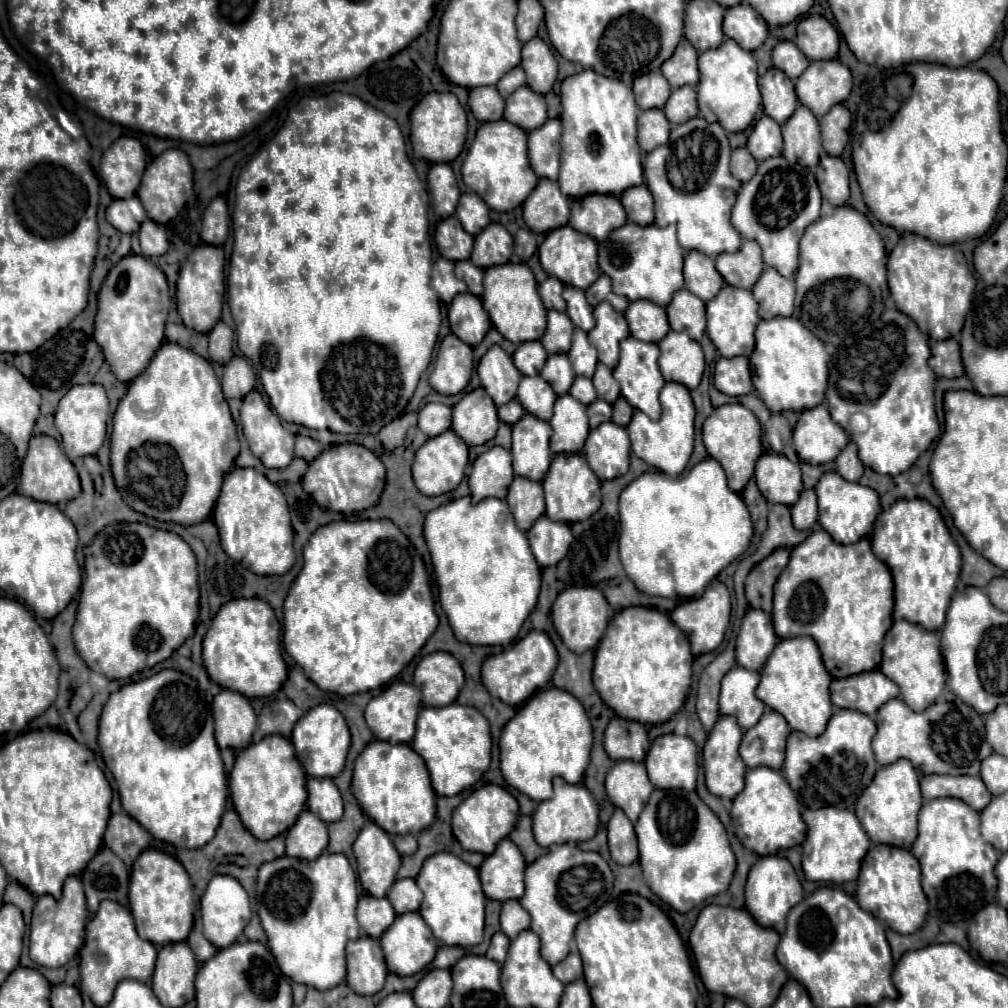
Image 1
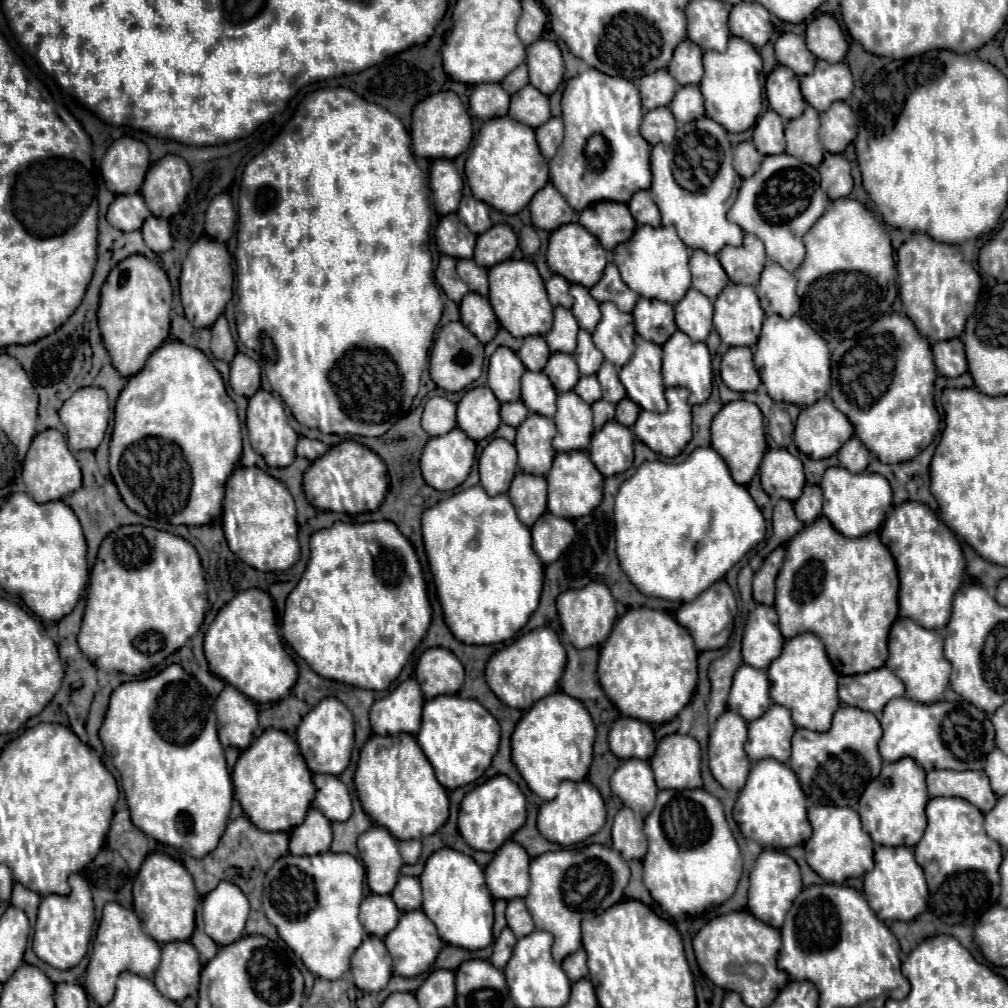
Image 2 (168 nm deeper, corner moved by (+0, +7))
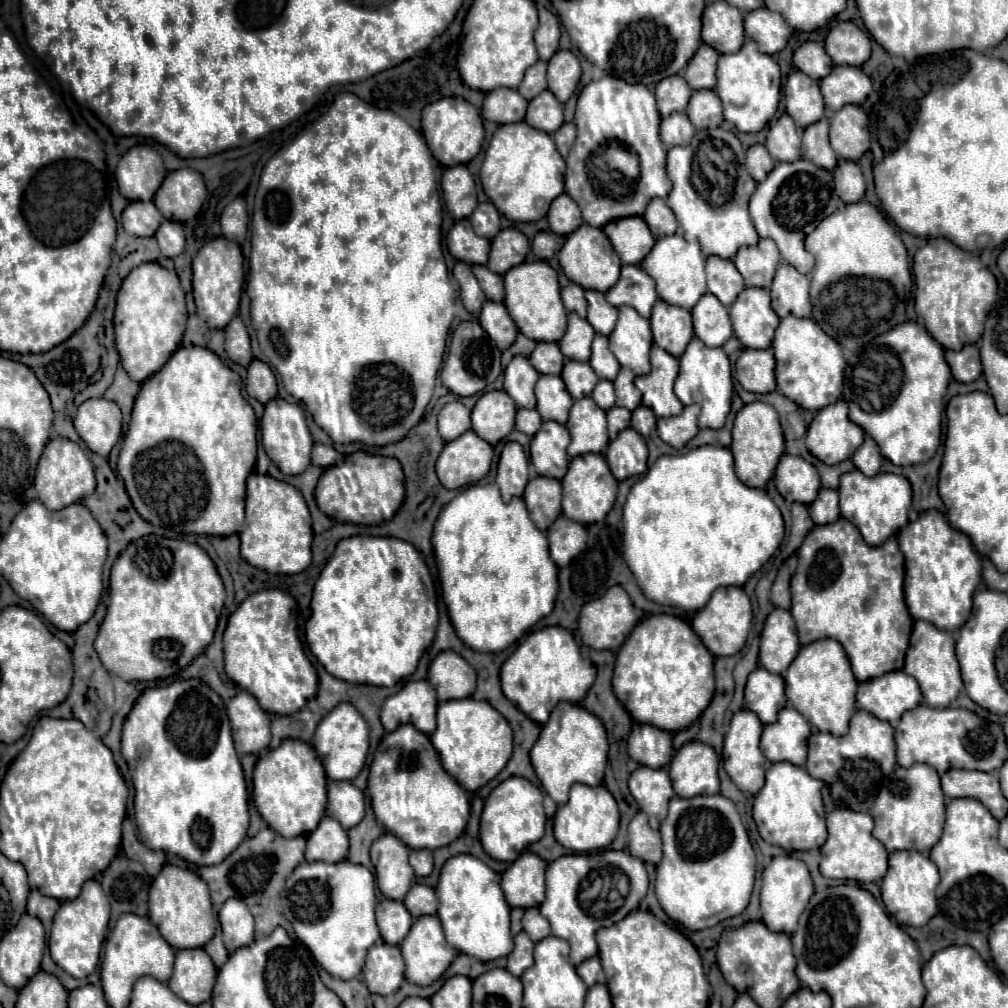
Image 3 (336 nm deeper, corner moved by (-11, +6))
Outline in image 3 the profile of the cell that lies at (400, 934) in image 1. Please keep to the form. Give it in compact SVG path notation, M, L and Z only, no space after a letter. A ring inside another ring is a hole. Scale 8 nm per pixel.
M421 916L413 922L409 934L405 936L405 940L399 944L407 970L405 970L405 980L419 984L419 986L427 986L431 982L435 982L453 962L453 958L457 956L457 950L453 950L453 946L447 946L443 930L441 930L441 922L437 916Z

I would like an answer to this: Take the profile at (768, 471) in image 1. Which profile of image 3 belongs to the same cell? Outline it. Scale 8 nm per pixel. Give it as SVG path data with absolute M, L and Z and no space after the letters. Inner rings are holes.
M783 454L775 470L775 486L787 502L809 504L819 490L817 468L801 456Z

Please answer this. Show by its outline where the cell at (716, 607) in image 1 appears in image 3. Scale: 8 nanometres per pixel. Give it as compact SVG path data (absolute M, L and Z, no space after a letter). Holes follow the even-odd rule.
M725 586L725 588L717 588L713 592L713 596L705 604L705 608L701 608L693 616L691 626L699 634L699 638L705 642L705 646L709 648L709 652L713 656L731 656L731 654L737 654L743 648L747 634L749 634L749 628L751 628L751 620L753 620L751 600L743 592L743 588Z

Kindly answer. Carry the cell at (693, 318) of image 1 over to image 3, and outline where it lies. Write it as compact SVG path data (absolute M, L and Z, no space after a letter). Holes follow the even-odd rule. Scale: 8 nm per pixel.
M703 294L691 314L695 336L707 346L723 346L733 336L729 312L713 294Z

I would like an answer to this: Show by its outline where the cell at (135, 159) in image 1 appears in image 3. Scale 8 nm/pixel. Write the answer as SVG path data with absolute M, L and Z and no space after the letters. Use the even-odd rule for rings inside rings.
M137 144L129 148L117 164L115 178L119 192L127 200L151 200L165 178L165 166L159 152L151 146Z

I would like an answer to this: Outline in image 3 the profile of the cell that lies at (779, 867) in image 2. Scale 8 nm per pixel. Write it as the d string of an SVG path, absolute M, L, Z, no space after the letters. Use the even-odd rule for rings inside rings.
M775 856L771 864L763 870L763 888L761 888L763 922L769 926L769 930L793 934L797 930L797 920L805 910L811 894L813 894L813 882L807 864L791 856Z

